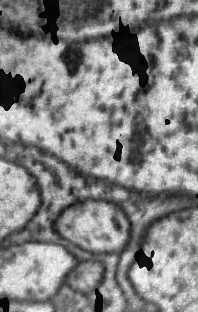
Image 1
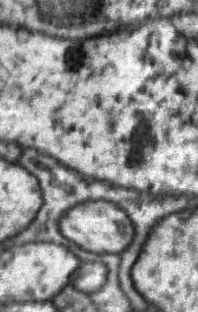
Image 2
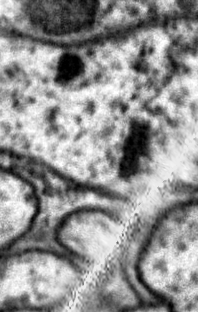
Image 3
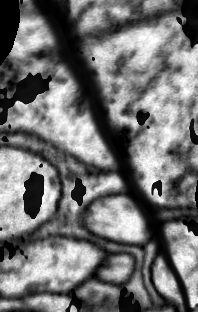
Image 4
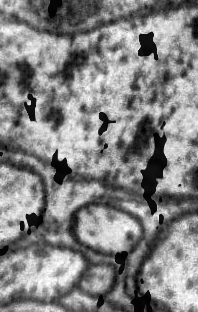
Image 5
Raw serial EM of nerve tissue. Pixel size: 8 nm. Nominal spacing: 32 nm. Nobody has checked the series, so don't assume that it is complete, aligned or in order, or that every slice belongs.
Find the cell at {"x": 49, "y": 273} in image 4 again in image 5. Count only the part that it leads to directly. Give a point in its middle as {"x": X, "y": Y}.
{"x": 43, "y": 273}

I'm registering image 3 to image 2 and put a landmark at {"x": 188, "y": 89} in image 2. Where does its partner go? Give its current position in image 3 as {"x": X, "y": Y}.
{"x": 183, "y": 97}

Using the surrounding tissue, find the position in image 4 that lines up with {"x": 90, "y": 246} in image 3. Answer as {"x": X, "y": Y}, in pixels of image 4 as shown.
{"x": 112, "y": 227}

